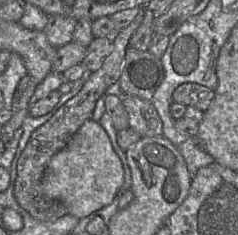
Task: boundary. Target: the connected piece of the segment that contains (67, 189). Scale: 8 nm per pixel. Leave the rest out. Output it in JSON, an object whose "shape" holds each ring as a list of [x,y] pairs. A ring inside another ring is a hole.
{"shape":[[[91,119],[85,121],[67,145],[51,158],[41,179],[42,193],[61,203],[67,213],[78,219],[109,205],[123,181],[123,166],[108,134]]]}

